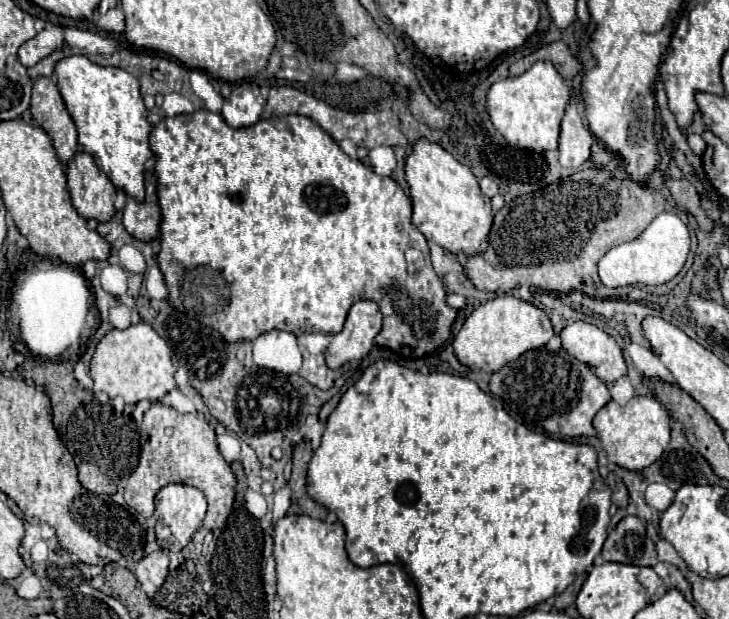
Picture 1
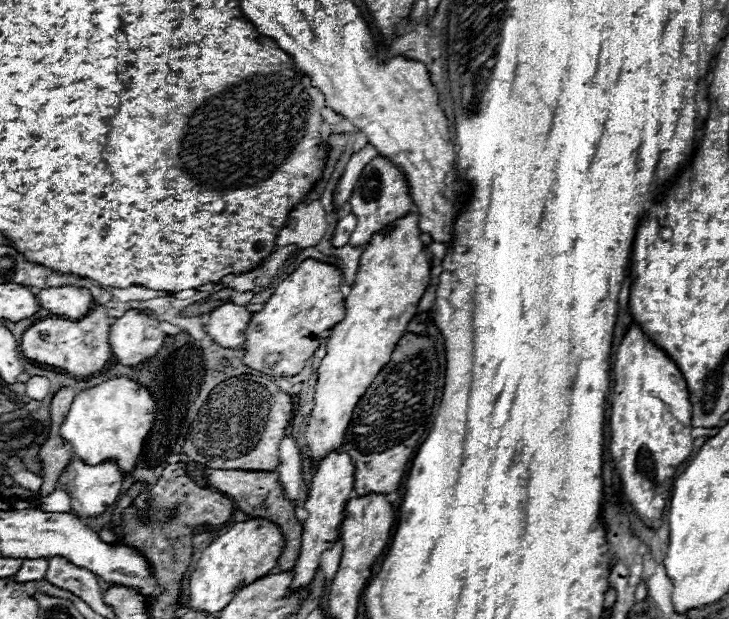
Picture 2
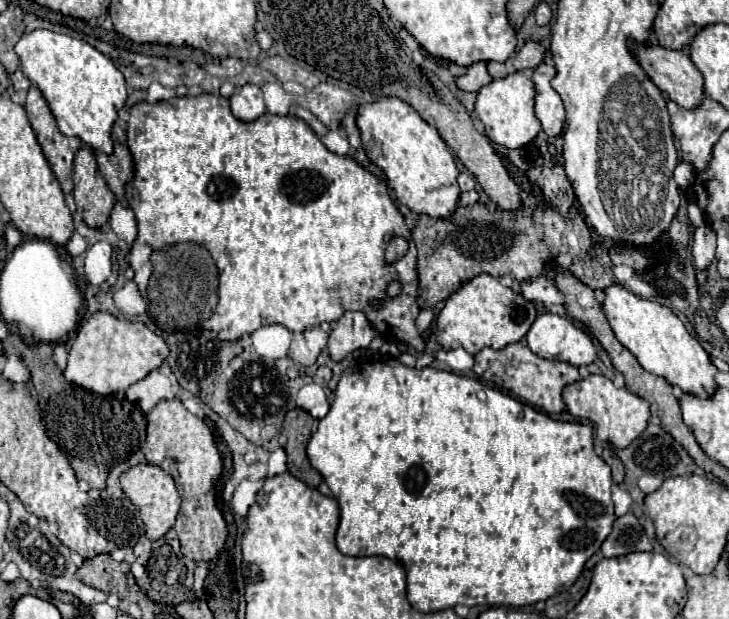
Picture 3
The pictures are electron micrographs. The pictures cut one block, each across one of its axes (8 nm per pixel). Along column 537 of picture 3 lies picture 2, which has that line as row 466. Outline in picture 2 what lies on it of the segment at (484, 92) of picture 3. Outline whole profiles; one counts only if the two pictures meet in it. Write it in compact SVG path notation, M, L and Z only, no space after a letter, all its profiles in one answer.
M114 378L76 394L60 434L72 444L74 456L84 460L84 464L102 464L112 460L118 464L122 474L128 474L142 454L152 422L154 400L150 392L130 378Z

